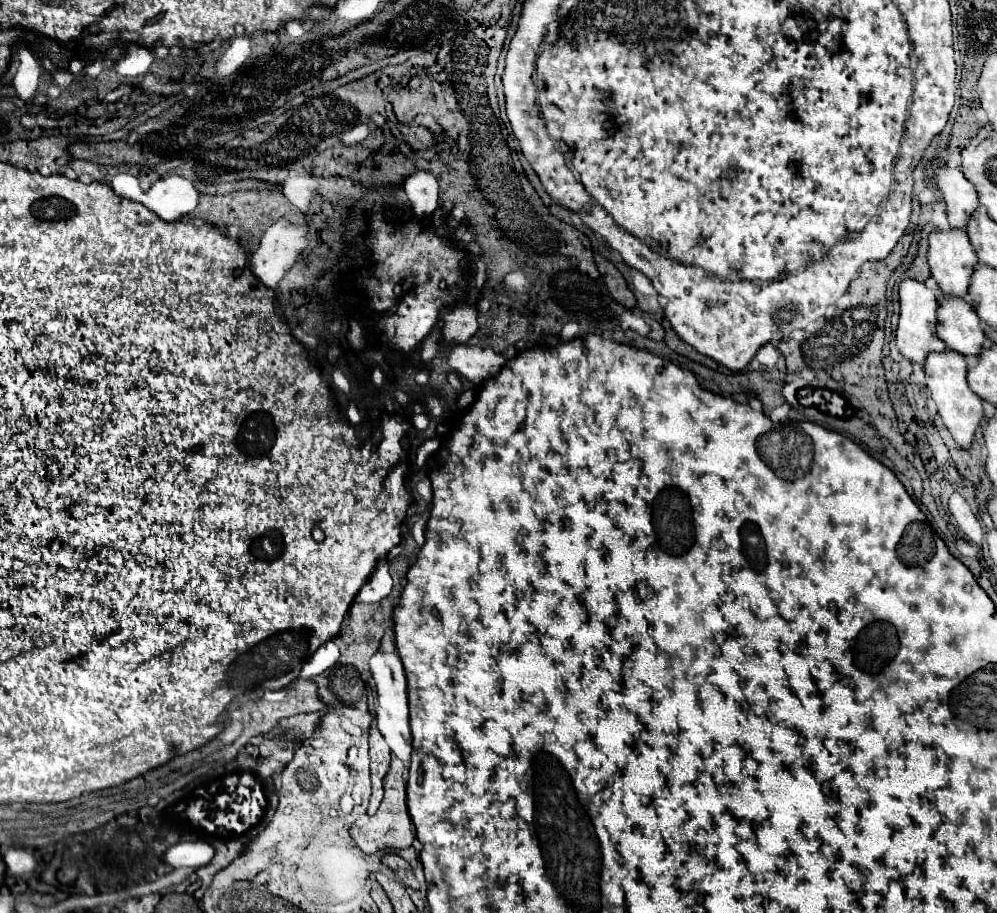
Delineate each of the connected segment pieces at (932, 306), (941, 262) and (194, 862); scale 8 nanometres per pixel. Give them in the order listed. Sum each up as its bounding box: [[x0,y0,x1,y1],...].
[[897,280,947,364],[929,230,977,298],[163,840,215,868]]

